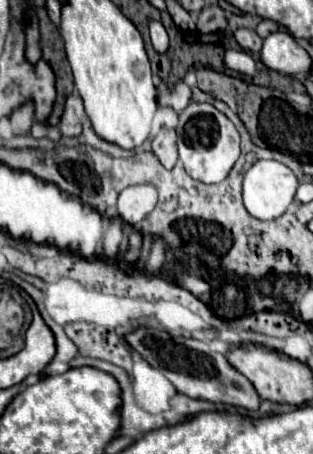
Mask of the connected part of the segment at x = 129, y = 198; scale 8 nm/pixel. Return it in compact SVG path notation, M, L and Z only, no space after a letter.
M149 184L145 186L129 186L119 194L117 200L117 216L133 226L139 228L141 220L155 208L157 204L157 190Z

